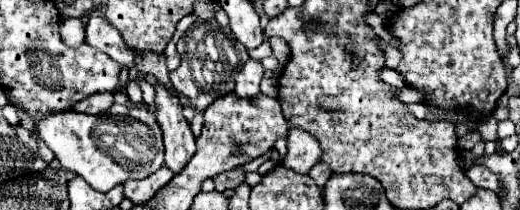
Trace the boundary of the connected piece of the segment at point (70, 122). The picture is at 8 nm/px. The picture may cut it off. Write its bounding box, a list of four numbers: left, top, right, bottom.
[36,107,164,191]

